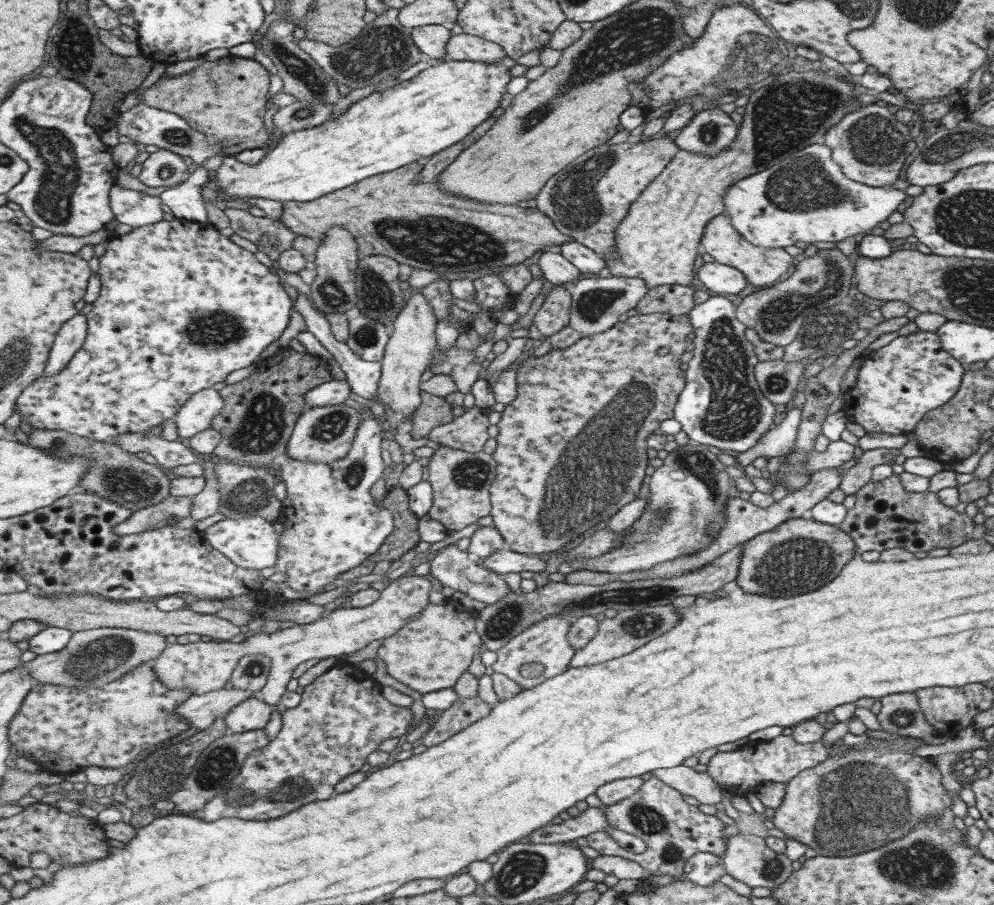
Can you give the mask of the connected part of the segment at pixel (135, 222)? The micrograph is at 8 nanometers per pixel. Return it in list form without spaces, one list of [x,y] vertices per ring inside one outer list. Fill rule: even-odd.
[[[116,185],[111,192],[111,205],[119,223],[128,224],[134,230],[164,221],[161,194],[150,196],[145,192]]]

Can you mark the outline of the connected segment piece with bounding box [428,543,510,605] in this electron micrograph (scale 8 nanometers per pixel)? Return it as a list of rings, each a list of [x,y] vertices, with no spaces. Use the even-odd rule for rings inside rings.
[[[456,543],[443,547],[437,551],[433,559],[429,561],[428,576],[439,586],[449,586],[457,592],[467,594],[469,598],[483,602],[485,605],[500,603],[504,596],[510,591],[503,581],[503,575],[491,572],[483,568],[465,550],[457,549]]]

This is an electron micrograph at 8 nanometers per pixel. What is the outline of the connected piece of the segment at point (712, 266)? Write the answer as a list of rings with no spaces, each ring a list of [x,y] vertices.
[[[712,261],[703,263],[697,271],[697,278],[712,295],[723,295],[735,299],[735,295],[748,284],[741,271],[725,264]]]

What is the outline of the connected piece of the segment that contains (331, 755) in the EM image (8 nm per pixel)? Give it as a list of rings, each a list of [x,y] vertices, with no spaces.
[[[342,664],[333,666],[317,677],[306,687],[300,694],[300,703],[291,709],[286,709],[282,715],[282,728],[278,735],[268,744],[267,747],[253,751],[248,759],[244,762],[241,772],[232,780],[231,787],[221,795],[217,795],[210,803],[205,805],[203,819],[206,821],[219,820],[221,817],[235,817],[243,820],[273,820],[281,818],[289,813],[296,811],[300,806],[316,803],[333,798],[337,794],[336,786],[348,775],[355,774],[361,770],[361,764],[365,764],[365,758],[369,752],[377,748],[377,744],[385,738],[400,737],[412,719],[412,714],[406,707],[399,707],[391,704],[380,693],[381,686],[367,673],[363,673],[359,666]]]

